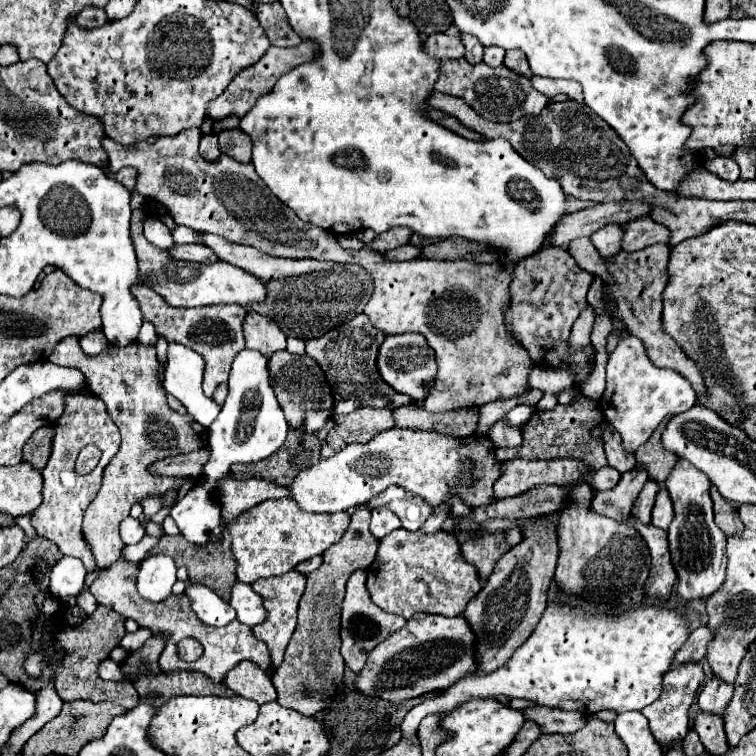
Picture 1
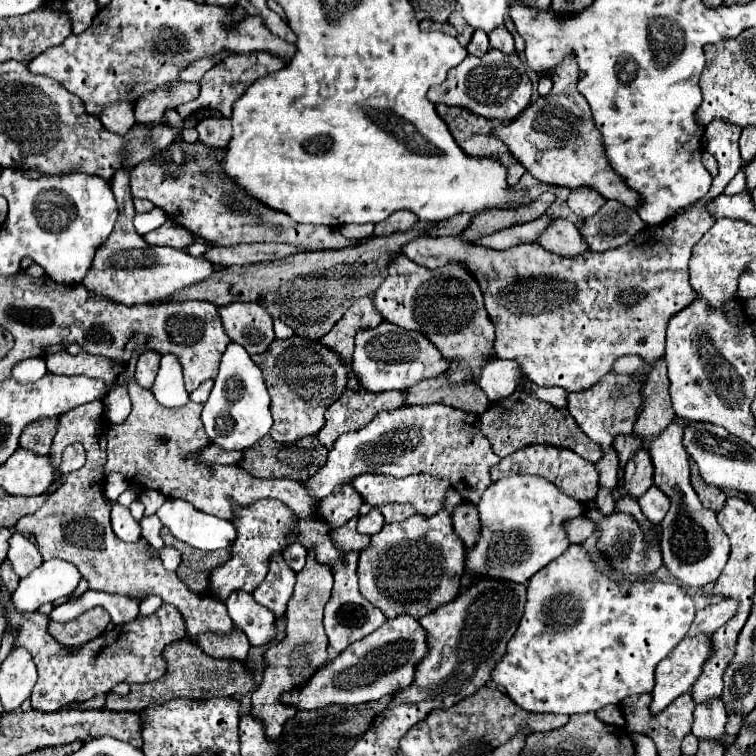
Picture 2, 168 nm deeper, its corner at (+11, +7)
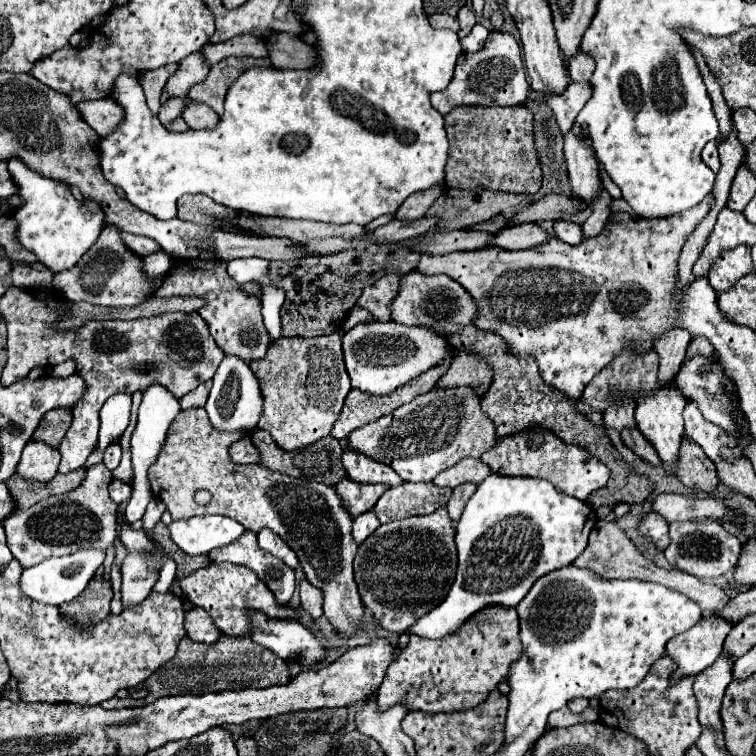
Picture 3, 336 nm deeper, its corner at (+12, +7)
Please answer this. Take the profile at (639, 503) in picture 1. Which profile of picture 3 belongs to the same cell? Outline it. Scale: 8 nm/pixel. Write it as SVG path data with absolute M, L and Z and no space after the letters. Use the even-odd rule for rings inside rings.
M624 428L622 430L622 440L624 444L634 450L638 456L642 456L646 462L654 464L654 466L660 466L660 458L658 458L658 452L654 450L654 446L644 438L644 434L638 430L638 428Z

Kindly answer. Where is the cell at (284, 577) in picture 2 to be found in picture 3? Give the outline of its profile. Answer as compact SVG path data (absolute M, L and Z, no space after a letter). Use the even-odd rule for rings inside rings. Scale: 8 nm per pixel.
M246 530L244 536L236 538L228 546L214 548L212 552L208 552L208 558L212 562L230 562L254 570L256 576L274 592L280 604L290 602L294 594L294 588L296 588L294 570L288 568L280 558L264 552L256 544L256 532L252 530Z

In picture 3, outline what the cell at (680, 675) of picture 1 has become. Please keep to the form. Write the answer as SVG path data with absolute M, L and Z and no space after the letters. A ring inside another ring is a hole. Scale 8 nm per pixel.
M706 614L694 628L674 636L666 644L666 654L672 656L672 660L676 660L678 664L678 670L670 680L676 682L684 676L696 676L704 668L712 666L720 656L724 638L732 630L732 626L734 622L722 616Z

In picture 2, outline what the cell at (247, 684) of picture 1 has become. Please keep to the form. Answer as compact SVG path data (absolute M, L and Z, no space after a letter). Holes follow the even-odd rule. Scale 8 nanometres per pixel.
M237 632L237 636L201 636L201 640L195 640L197 646L217 660L237 660L247 662L249 654L249 640L243 632Z

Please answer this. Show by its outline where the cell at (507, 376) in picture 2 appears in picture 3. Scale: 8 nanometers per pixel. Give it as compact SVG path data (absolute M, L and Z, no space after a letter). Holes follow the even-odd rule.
M376 322L376 324L358 324L352 332L342 336L344 364L350 376L352 388L358 388L368 394L388 394L400 384L410 382L414 376L420 376L438 360L448 358L448 342L428 328L412 328L398 322Z

